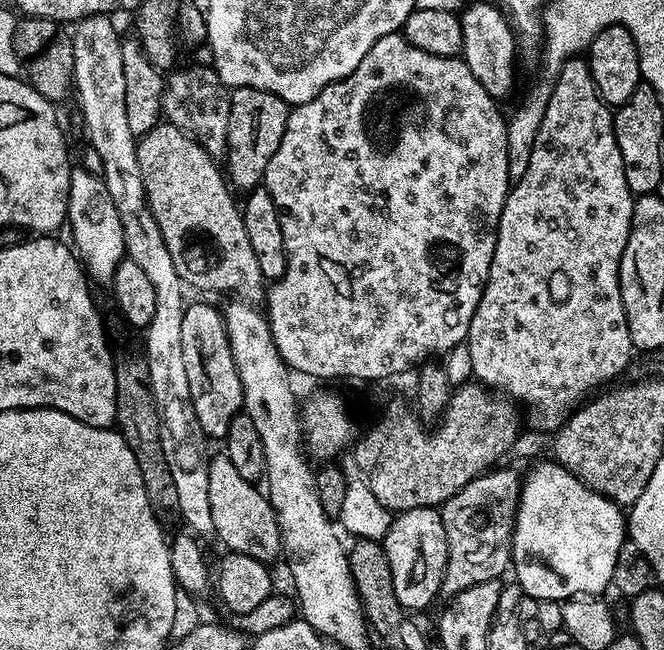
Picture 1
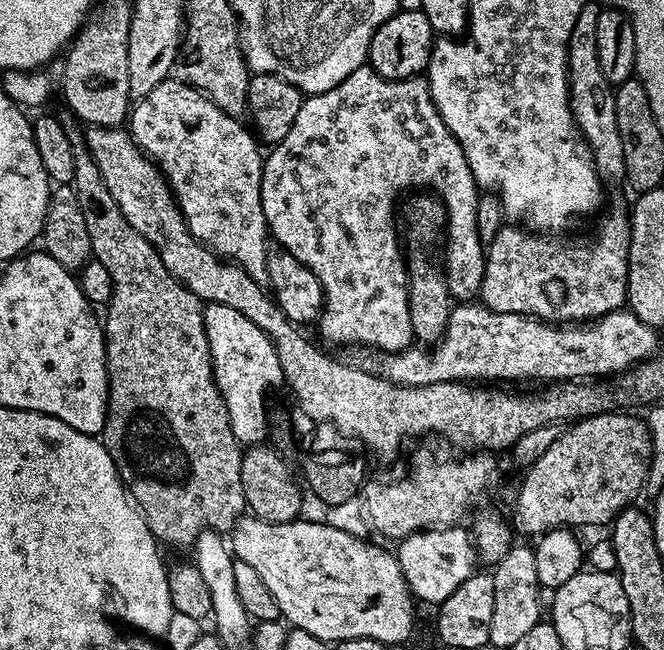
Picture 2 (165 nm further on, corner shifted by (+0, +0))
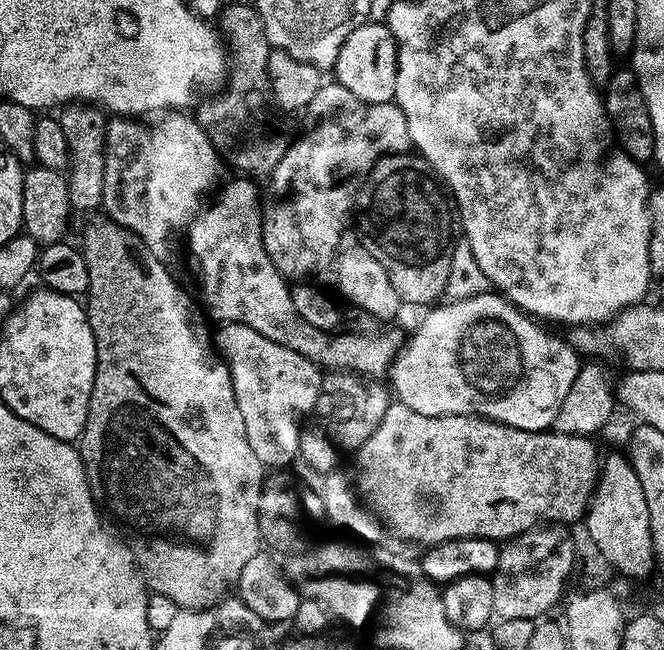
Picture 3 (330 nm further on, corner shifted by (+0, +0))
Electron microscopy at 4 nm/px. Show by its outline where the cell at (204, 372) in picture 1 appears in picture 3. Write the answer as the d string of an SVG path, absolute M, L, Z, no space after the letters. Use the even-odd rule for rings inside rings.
M224 322L219 325L220 329L215 329L214 343L220 353L223 356L226 363L228 363L228 369L232 375L232 381L234 382L234 394L238 398L238 408L242 410L242 418L246 418L246 438L250 438L250 447L253 448L254 454L258 454L260 461L264 463L265 469L268 470L284 470L288 463L292 459L297 459L300 456L300 437L302 435L302 425L305 423L304 416L308 416L311 412L317 411L316 403L320 397L320 382L322 379L321 369L313 360L308 360L302 354L298 354L294 350L290 350L286 346L282 346L278 342L272 342L270 338L266 338L246 324L236 324Z

